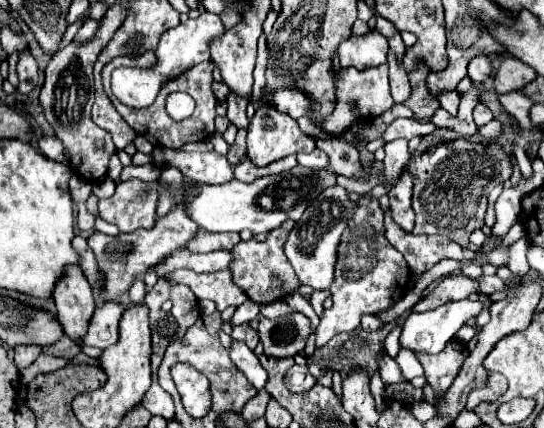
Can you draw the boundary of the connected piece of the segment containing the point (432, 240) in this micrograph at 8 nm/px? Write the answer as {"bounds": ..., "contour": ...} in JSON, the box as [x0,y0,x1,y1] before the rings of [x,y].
{"bounds":[385,209,509,273],"contour":[[[389,209],[385,211],[385,237],[387,241],[405,257],[405,261],[409,263],[411,271],[413,273],[423,273],[423,271],[429,271],[437,261],[441,259],[457,259],[457,261],[471,261],[471,259],[479,259],[479,261],[485,261],[485,263],[493,263],[493,265],[505,265],[507,259],[509,259],[509,251],[507,249],[501,249],[501,251],[477,251],[473,253],[471,249],[463,249],[459,247],[457,243],[453,243],[451,239],[445,239],[443,235],[411,235],[411,233],[405,233],[393,219],[391,219],[391,213]]]}

